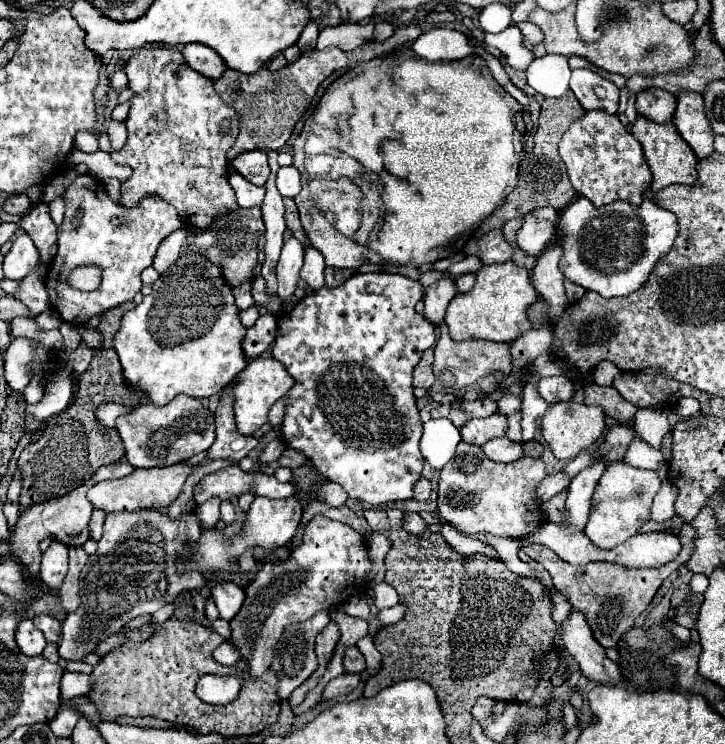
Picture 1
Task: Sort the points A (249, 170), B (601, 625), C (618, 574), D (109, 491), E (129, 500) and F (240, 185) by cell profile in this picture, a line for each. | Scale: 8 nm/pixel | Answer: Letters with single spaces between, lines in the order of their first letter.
A
B C
D E
F

